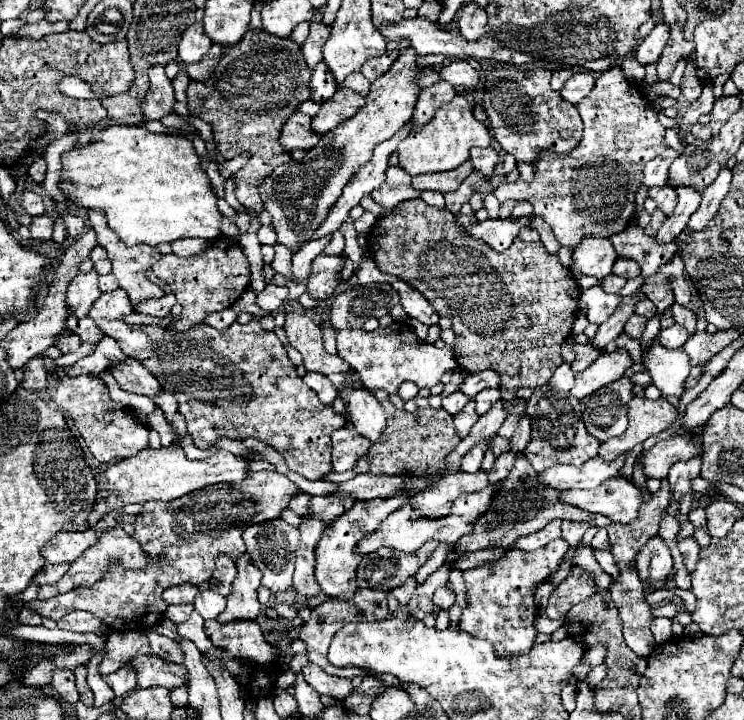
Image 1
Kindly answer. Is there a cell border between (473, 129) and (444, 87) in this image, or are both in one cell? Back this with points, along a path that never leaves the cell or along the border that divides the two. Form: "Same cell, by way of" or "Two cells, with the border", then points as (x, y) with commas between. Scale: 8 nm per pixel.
Two cells, with the border (424, 128), (425, 124), (428, 124), (429, 120), (433, 119), (435, 112), (443, 104), (448, 104), (451, 100), (454, 100), (458, 94)

